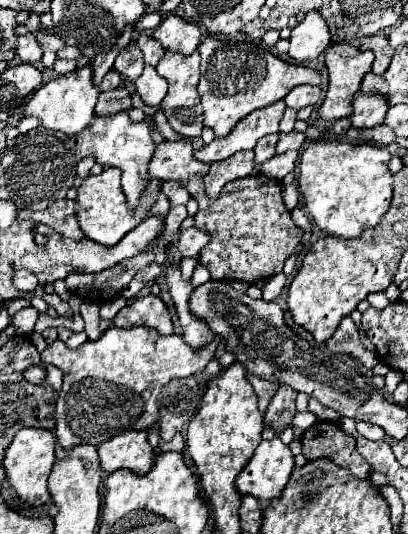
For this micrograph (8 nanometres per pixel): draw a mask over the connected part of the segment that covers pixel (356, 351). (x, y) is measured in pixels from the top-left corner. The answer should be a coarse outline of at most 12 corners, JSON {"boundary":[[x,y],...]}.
{"boundary":[[350,317],[340,321],[336,333],[326,341],[334,355],[346,355],[372,369],[378,355],[362,345]]}

